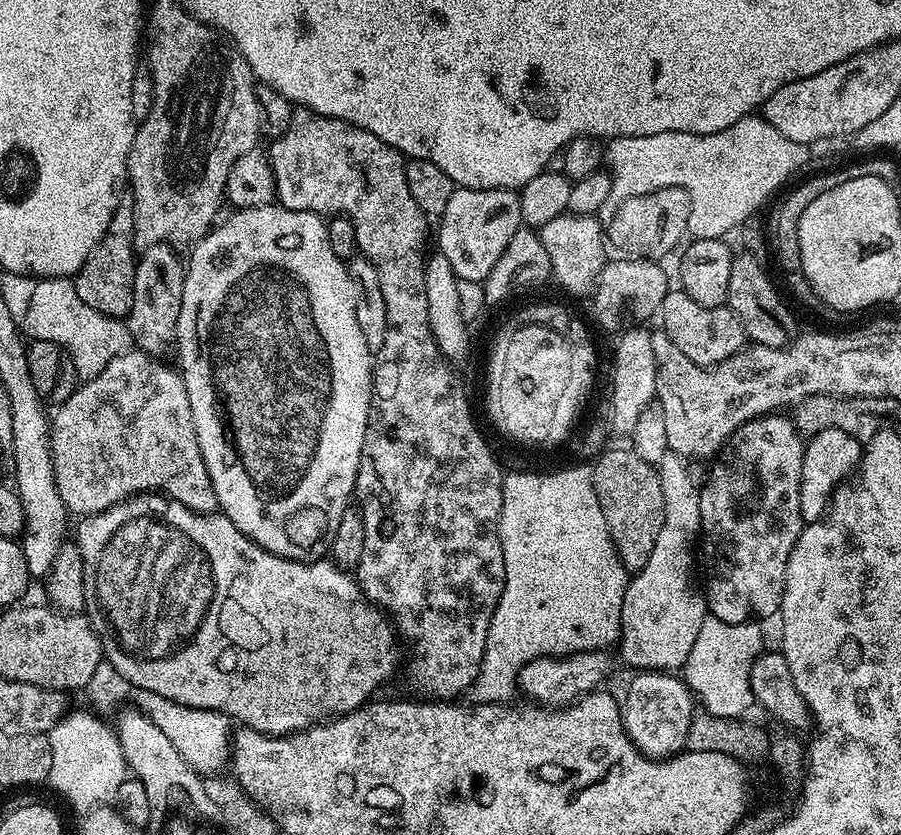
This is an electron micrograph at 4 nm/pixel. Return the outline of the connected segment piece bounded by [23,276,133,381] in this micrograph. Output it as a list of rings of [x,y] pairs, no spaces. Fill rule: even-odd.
[[[62,276],[44,278],[37,283],[23,323],[29,337],[49,340],[65,349],[70,357],[71,367],[72,364],[76,367],[81,381],[92,380],[102,374],[110,361],[133,347],[132,331],[128,329],[127,323],[86,306],[86,302],[78,298],[75,283]]]

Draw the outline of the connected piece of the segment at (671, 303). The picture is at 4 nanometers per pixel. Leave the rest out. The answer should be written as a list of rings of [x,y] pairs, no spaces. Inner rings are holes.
[[[670,290],[662,302],[658,313],[659,327],[668,335],[670,342],[690,358],[690,362],[705,366],[720,366],[739,352],[746,344],[746,333],[740,325],[740,319],[725,306],[711,308],[698,306],[694,298],[690,298],[683,290]],[[716,364],[716,365],[712,365]]]

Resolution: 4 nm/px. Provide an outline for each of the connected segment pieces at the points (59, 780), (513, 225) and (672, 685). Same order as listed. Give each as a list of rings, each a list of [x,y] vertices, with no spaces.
[[[72,710],[65,713],[63,719],[47,733],[51,746],[49,785],[52,784],[82,816],[96,808],[111,805],[118,788],[128,778],[128,767],[115,731],[109,725],[107,727],[99,715],[88,712]]]
[[[461,188],[450,194],[450,203],[438,217],[440,224],[439,255],[454,266],[457,280],[483,282],[494,270],[494,262],[502,258],[502,250],[510,246],[510,238],[522,226],[520,197],[510,188]]]
[[[642,670],[633,676],[620,704],[628,737],[649,759],[668,759],[683,751],[691,720],[696,713],[694,696],[687,684],[681,677],[667,671]]]

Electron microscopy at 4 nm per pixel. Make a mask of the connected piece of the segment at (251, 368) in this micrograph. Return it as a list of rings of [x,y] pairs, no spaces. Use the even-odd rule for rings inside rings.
[[[273,202],[266,206],[258,206],[257,208],[241,208],[233,211],[231,214],[233,216],[225,224],[223,222],[217,223],[209,231],[208,235],[195,241],[194,247],[191,249],[191,251],[193,250],[192,257],[187,257],[184,270],[184,285],[182,286],[182,310],[178,314],[178,326],[176,327],[175,347],[178,349],[178,352],[180,348],[178,371],[184,378],[186,394],[190,398],[190,410],[194,414],[194,430],[198,434],[198,446],[202,450],[202,458],[206,462],[206,470],[210,474],[210,482],[214,486],[214,494],[216,495],[216,503],[219,511],[226,518],[230,518],[230,522],[234,522],[234,526],[238,526],[238,530],[242,530],[242,534],[246,534],[259,548],[264,548],[267,552],[272,552],[274,555],[281,556],[287,560],[303,560],[308,562],[313,559],[314,553],[312,551],[323,540],[325,543],[331,537],[334,531],[334,514],[344,512],[350,507],[350,501],[353,499],[356,490],[356,475],[358,474],[360,455],[362,454],[362,446],[364,445],[364,435],[368,429],[368,412],[372,409],[374,354],[366,346],[366,338],[362,338],[362,329],[358,327],[356,287],[352,281],[352,276],[348,272],[347,263],[340,260],[338,254],[334,254],[334,246],[330,246],[327,223],[317,213],[290,210],[289,208],[280,207],[279,203]]]

